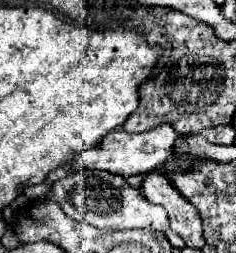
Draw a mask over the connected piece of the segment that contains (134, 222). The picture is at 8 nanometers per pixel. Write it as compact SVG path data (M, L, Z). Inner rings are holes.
M73 172L63 180L55 182L47 194L61 210L73 220L87 222L99 230L127 230L127 228L149 228L165 232L169 228L169 216L163 206L155 206L143 198L143 194L131 188L125 178L111 172Z

